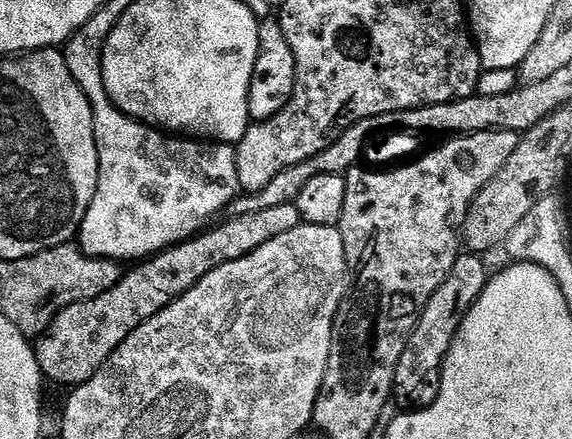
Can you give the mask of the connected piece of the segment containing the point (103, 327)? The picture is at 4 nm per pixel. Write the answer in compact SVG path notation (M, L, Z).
M293 202L276 204L276 208L263 208L261 212L248 212L248 216L231 217L229 221L219 221L201 234L169 247L153 258L139 261L132 268L135 270L123 273L122 279L108 288L108 292L61 310L36 342L43 375L65 388L84 385L96 376L112 352L116 352L116 348L120 348L120 344L124 344L124 340L128 340L140 324L168 308L168 304L204 280L208 272L232 260L240 260L256 252L260 244L268 244L268 240L276 240L276 236L284 236L284 232L292 232L292 228L303 225L298 207Z

